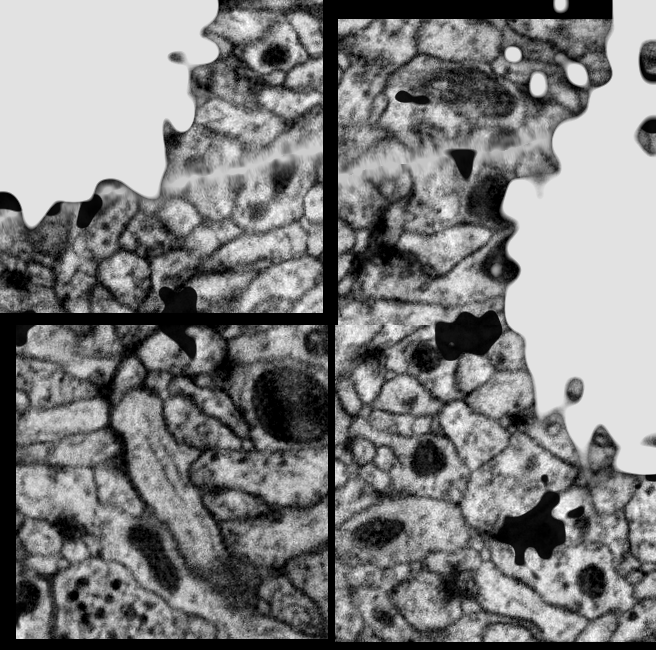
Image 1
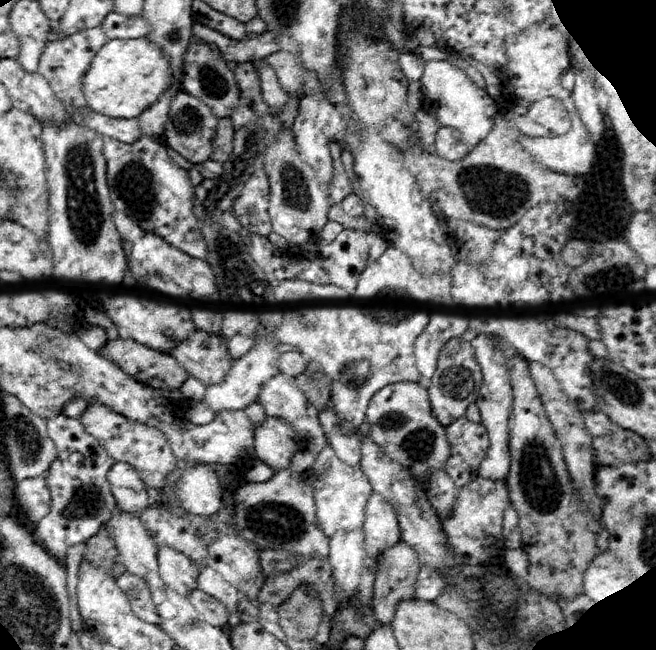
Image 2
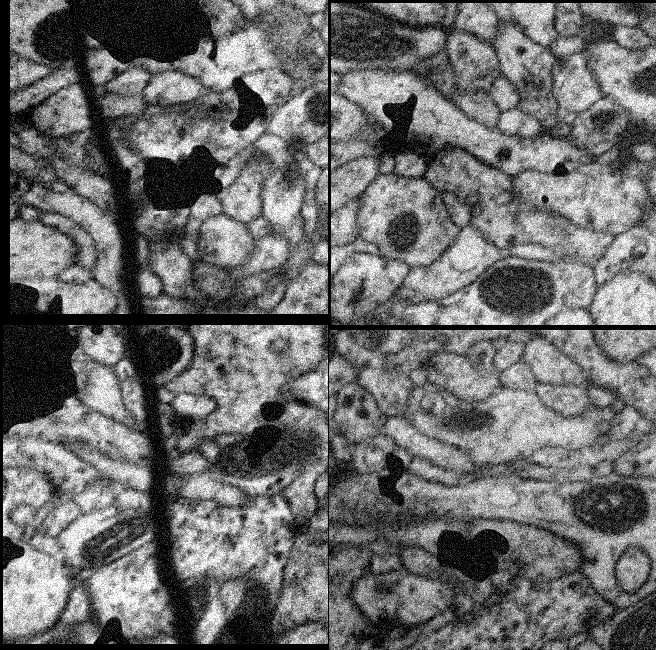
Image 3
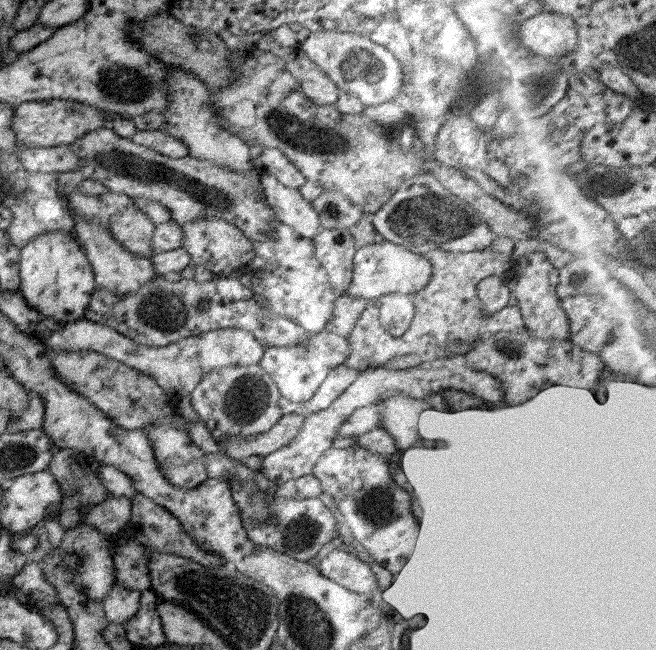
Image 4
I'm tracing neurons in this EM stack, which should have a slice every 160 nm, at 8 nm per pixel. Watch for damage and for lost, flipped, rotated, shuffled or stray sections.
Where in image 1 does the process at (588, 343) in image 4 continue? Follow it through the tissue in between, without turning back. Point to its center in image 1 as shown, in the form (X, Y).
(133, 373)

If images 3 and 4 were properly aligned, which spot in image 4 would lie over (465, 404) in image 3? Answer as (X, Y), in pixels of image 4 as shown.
(235, 222)

